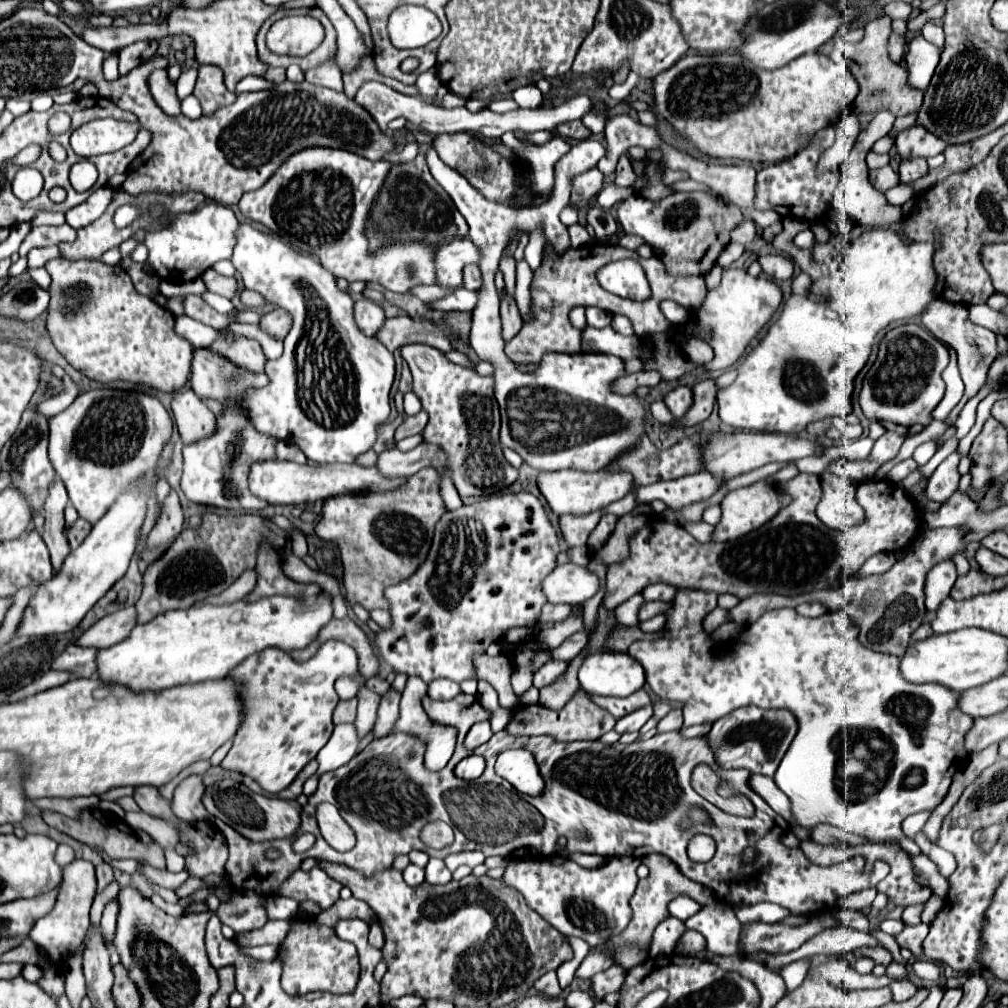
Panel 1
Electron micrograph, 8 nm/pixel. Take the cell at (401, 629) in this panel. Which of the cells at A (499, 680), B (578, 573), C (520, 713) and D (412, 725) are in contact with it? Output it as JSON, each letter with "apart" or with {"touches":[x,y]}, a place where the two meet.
{"A":{"touches":[473,661]},"B":{"touches":[542,579]},"C":"apart","D":{"touches":[419,677]}}

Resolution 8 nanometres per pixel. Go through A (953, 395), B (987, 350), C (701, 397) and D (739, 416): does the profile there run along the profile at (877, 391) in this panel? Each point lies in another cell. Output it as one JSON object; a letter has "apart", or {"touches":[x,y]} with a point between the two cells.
{"A":{"touches":[943,381]},"B":{"touches":[931,333]},"C":"apart","D":{"touches":[898,323]}}

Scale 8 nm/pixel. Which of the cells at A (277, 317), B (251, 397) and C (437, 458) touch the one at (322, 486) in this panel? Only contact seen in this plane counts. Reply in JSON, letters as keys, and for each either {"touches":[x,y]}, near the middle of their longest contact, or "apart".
{"A":"apart","B":{"touches":[333,463]},"C":{"touches":[387,477]}}

